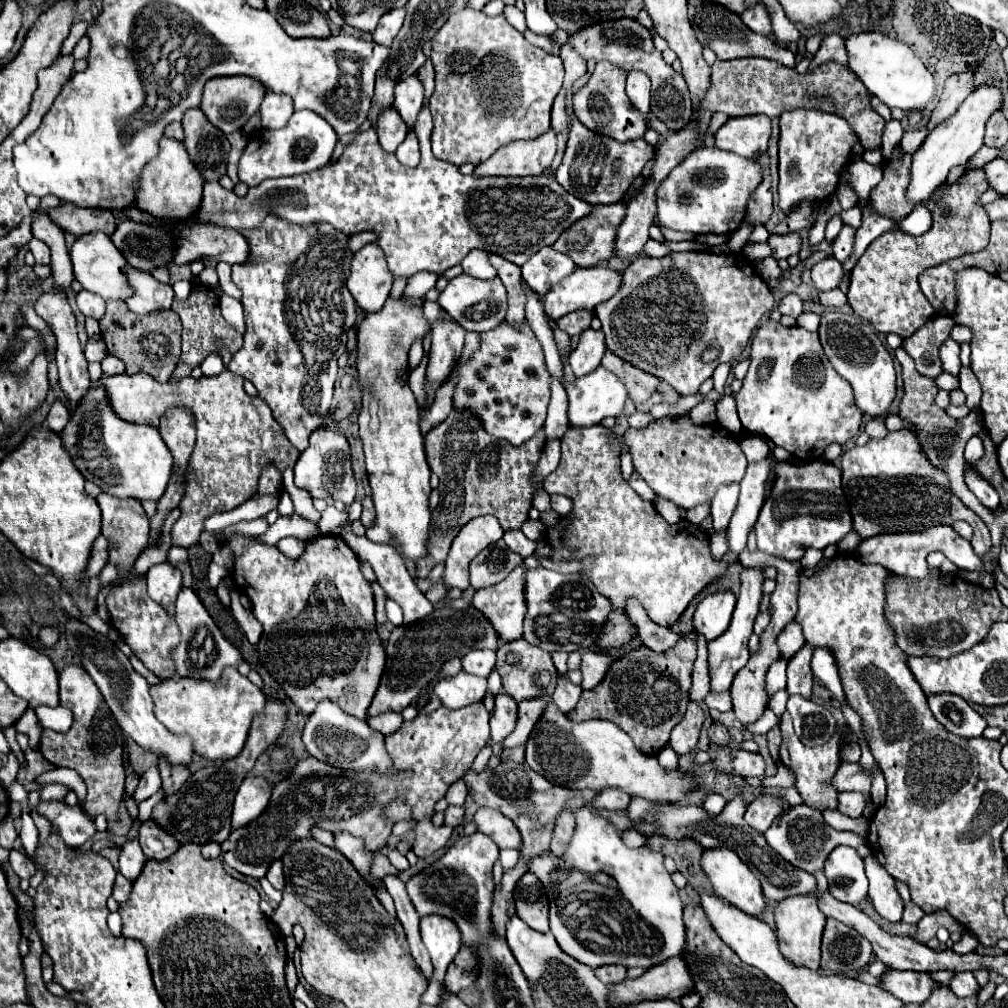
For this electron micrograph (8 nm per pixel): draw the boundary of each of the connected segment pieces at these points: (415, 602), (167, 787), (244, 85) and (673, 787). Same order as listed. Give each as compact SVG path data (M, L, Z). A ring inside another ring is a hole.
M346 522L344 524L344 530L342 530L342 538L346 540L346 544L354 550L354 554L362 560L362 562L368 562L372 568L374 568L374 572L376 572L376 576L378 576L378 582L380 582L380 586L384 588L384 592L388 594L388 598L392 598L394 602L398 602L400 604L400 608L404 610L404 622L416 622L418 618L424 618L424 616L428 616L434 608L432 608L432 604L428 602L428 598L416 588L416 584L412 582L412 578L410 578L410 574L408 574L408 570L406 570L406 566L404 566L404 560L400 560L400 556L396 554L396 550L392 548L392 546L384 546L384 544L374 544L374 542L370 542L366 536L356 536L354 532L352 532L352 526Z
M164 758L158 760L158 768L160 768L160 774L162 774L162 790L166 794L176 792L190 776L186 766L168 766L168 762L164 762Z
M228 76L228 78L212 78L206 82L204 86L204 96L202 96L202 104L200 110L204 110L206 118L224 134L236 132L240 130L252 114L258 112L258 106L262 102L266 94L266 88L256 82L254 78L246 78L246 76Z
M548 698L544 712L526 742L526 764L556 786L578 790L602 790L606 786L618 786L630 796L638 794L662 802L680 800L686 792L690 792L690 780L700 784L692 772L682 772L680 768L660 768L656 756L642 754L630 736L612 722L570 720L564 712L558 710L552 698Z

